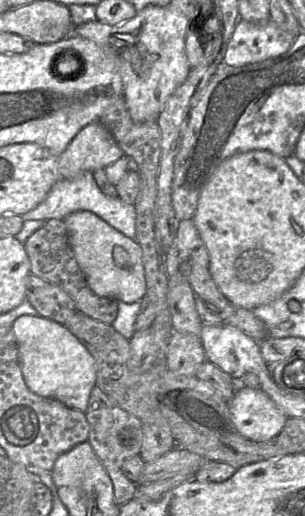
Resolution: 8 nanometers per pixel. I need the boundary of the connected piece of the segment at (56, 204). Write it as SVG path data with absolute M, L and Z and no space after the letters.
M84 172L75 178L60 179L56 182L38 206L21 216L24 224L16 238L25 244L28 238L45 224L45 221L50 219L64 220L65 217L76 211L91 211L111 227L136 241L136 211L134 205L124 203L119 197L106 196L98 187L92 172Z

